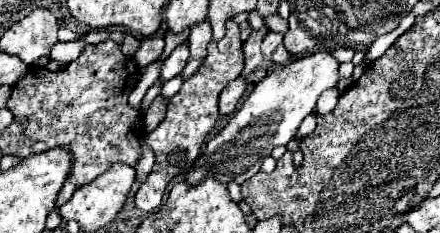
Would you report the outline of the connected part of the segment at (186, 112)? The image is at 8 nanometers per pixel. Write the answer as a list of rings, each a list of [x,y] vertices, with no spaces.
[[[229,19],[225,37],[219,43],[209,43],[207,51],[209,53],[201,61],[199,71],[189,81],[183,83],[179,93],[175,93],[169,99],[165,119],[157,125],[157,129],[153,129],[147,135],[147,143],[151,145],[151,149],[157,155],[155,155],[153,171],[147,175],[145,183],[139,185],[137,195],[135,195],[135,207],[141,209],[141,211],[153,213],[153,209],[157,209],[161,205],[161,199],[163,199],[167,183],[175,175],[185,173],[193,165],[193,161],[201,153],[201,145],[203,145],[207,133],[215,127],[215,121],[219,117],[219,113],[217,113],[217,97],[225,89],[227,83],[231,83],[235,77],[241,75],[241,69],[243,69],[243,49],[241,49],[237,23]]]

